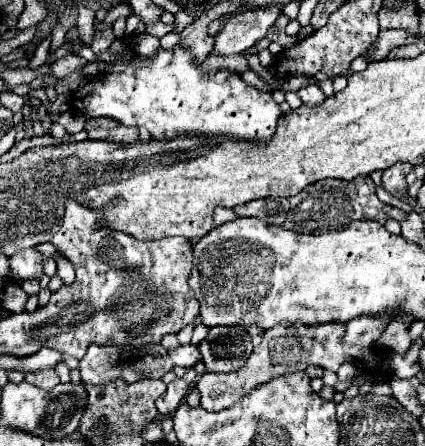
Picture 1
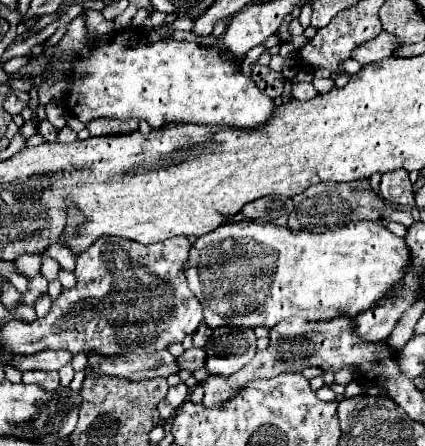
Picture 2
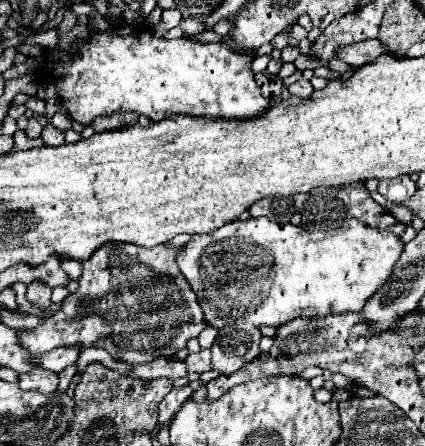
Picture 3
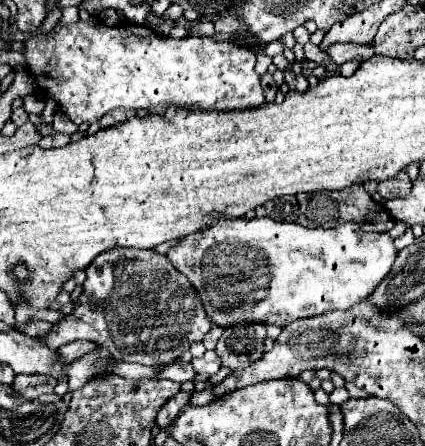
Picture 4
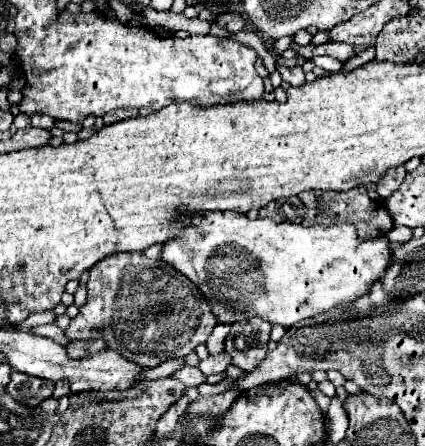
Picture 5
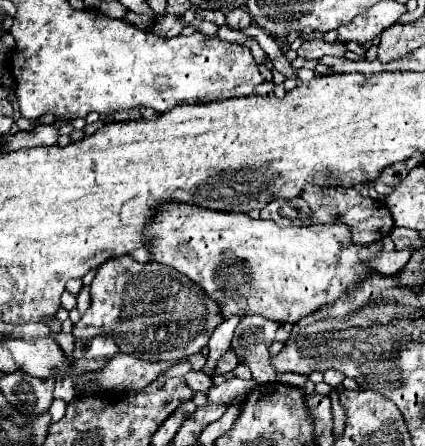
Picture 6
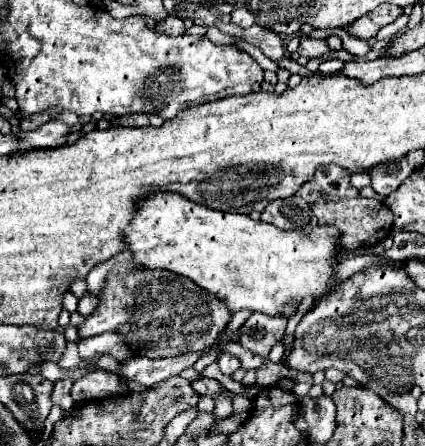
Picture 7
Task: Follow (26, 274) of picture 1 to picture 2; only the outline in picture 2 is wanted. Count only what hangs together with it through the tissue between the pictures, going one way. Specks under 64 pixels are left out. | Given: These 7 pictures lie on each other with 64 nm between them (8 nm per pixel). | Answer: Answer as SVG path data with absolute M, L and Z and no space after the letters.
M20 256L20 260L14 260L16 268L20 268L28 278L34 278L40 274L40 256Z

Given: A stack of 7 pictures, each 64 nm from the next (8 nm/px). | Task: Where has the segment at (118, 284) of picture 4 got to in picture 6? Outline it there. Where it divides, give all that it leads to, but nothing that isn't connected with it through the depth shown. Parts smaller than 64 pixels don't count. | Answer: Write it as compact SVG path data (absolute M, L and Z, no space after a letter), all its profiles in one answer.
M120 256L114 258L112 262L108 260L98 268L98 274L90 286L92 290L92 304L90 308L82 314L80 322L74 324L74 338L92 338L96 334L110 334L116 344L120 346L122 352L136 354L146 360L180 360L190 354L200 354L202 348L208 344L214 328L224 322L222 308L206 296L206 292L188 280L188 276L176 272L174 268L162 266L162 264L140 264L132 260L130 256Z

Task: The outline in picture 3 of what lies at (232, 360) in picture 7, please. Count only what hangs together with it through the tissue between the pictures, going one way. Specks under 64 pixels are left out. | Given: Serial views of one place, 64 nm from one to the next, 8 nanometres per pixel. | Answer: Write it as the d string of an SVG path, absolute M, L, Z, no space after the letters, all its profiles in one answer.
M202 350L200 354L188 354L188 358L184 360L190 372L208 372L212 370L212 360L210 360L210 350Z

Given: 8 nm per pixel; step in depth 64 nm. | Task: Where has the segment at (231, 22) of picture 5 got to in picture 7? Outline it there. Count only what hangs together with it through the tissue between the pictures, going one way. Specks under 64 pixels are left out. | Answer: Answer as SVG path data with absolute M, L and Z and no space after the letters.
M238 8L236 12L232 12L232 22L242 28L250 28L254 24L254 20L256 20L256 16L248 8Z

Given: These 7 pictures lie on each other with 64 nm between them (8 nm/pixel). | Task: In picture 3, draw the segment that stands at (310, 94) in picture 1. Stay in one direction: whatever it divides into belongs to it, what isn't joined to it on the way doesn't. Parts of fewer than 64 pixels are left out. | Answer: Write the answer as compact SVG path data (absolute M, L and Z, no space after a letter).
M300 78L298 82L290 84L288 90L290 90L290 94L296 94L296 96L300 96L300 98L308 98L308 96L314 92L312 84L310 84L306 78Z

